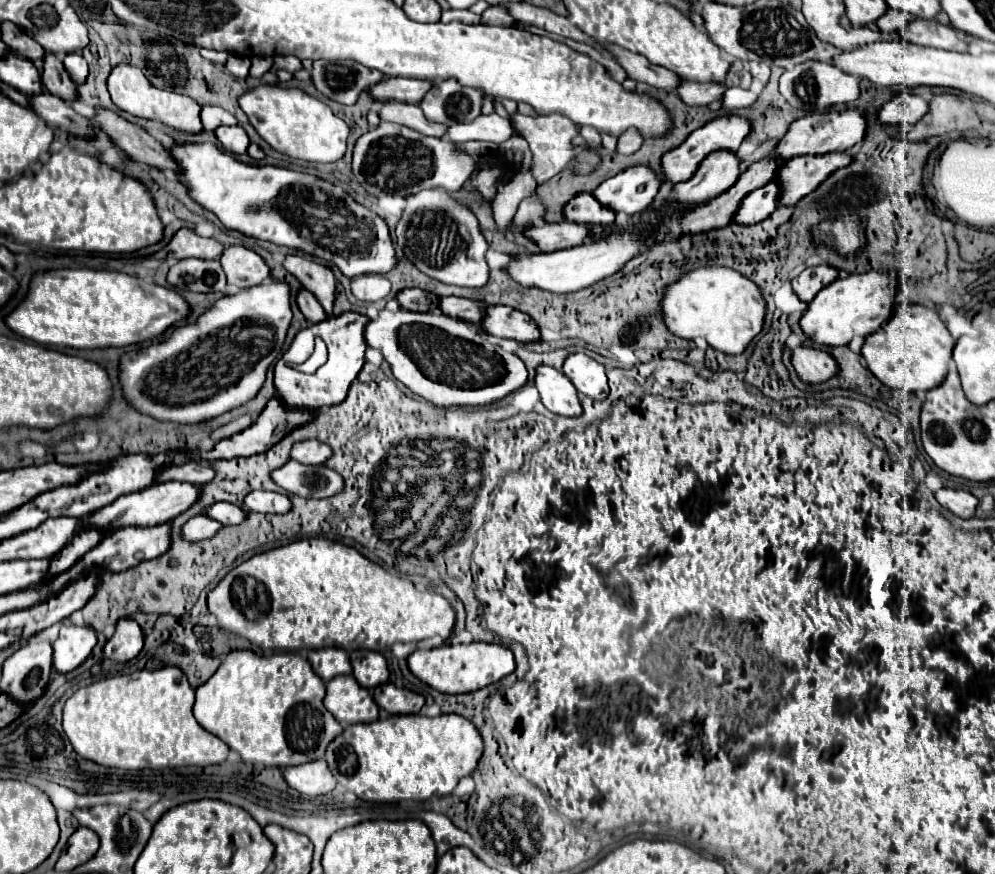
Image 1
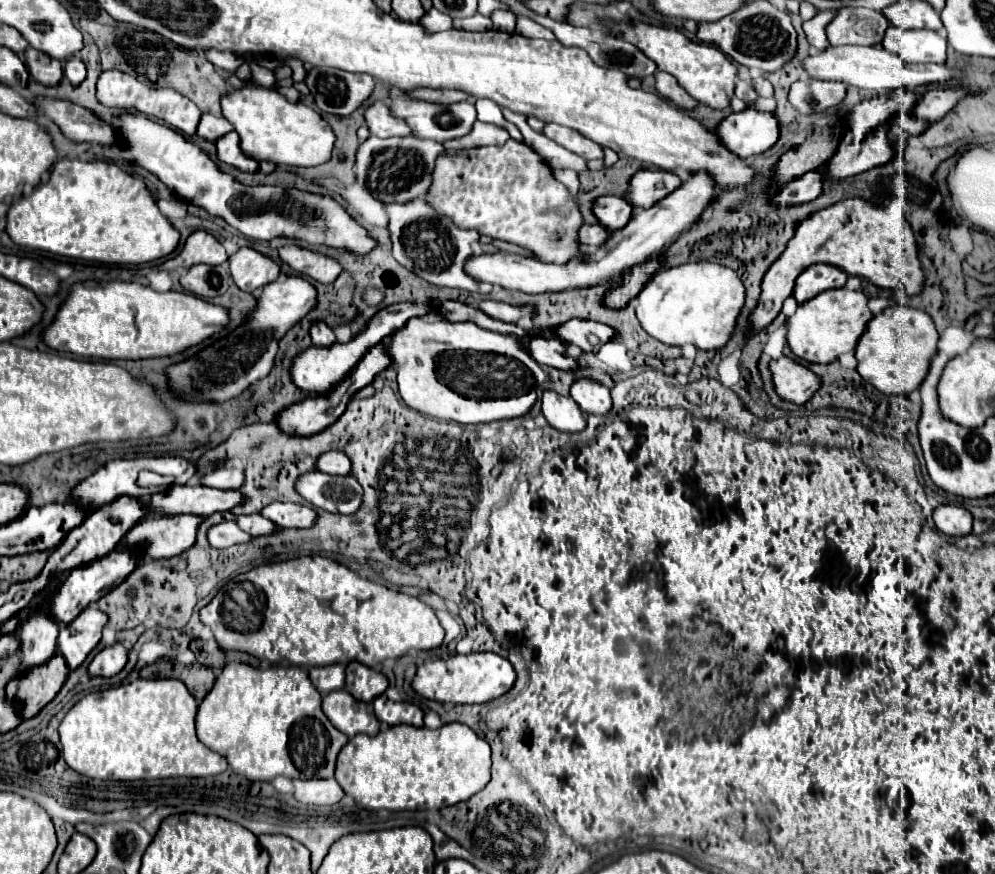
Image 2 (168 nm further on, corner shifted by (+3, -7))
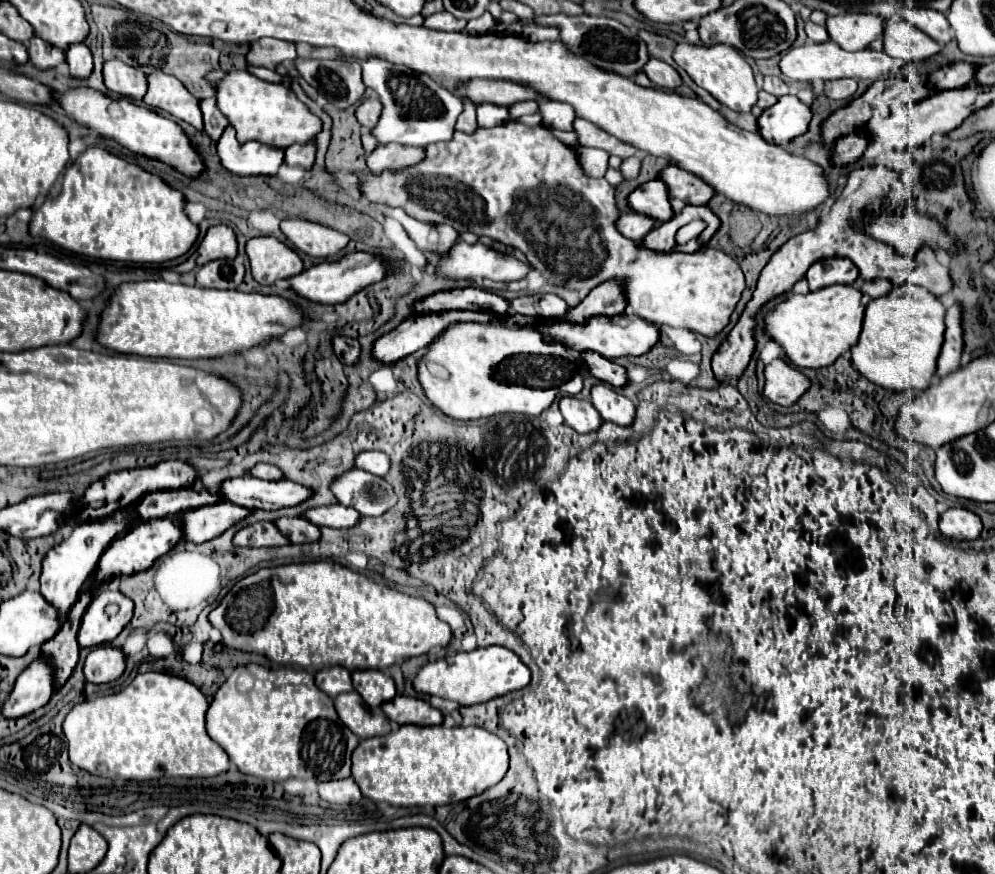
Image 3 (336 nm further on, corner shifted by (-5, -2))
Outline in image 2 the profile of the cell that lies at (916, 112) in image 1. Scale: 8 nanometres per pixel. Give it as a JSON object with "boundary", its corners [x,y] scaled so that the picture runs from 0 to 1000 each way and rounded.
{"boundary":[[[935,102],[923,109],[921,120],[917,122],[917,134],[929,134],[929,138],[945,138],[953,125],[961,120],[965,111],[969,111],[973,102]]]}

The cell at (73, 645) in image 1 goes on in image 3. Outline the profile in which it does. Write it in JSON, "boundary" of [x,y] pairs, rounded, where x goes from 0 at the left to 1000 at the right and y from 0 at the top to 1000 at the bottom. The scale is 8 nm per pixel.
{"boundary":[[[98,673],[80,714],[80,739],[86,741],[113,735],[133,709],[133,700],[133,686],[129,686],[129,682],[125,682],[121,675]]]}

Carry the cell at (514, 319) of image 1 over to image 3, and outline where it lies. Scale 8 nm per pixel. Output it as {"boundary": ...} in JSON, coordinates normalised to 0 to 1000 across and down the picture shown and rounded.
{"boundary":[[[587,403],[585,405],[587,414],[591,416],[591,421],[595,423],[595,428],[599,432],[603,432],[605,437],[617,442],[617,444],[625,444],[631,439],[631,428],[629,421],[625,421],[623,416],[599,405],[599,403]]]}

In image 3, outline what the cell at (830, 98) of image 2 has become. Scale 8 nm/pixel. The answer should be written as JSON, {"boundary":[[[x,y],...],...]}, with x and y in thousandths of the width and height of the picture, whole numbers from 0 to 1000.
{"boundary":[[[852,89],[852,92],[834,92],[834,94],[828,94],[828,108],[832,112],[838,112],[838,114],[850,114],[850,112],[856,112],[858,105],[860,105],[862,96],[860,92]]]}

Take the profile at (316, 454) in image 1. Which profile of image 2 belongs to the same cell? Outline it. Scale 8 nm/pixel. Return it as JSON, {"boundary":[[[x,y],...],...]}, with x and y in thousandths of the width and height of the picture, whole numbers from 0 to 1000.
{"boundary":[[[330,516],[318,525],[318,537],[322,537],[324,541],[330,541],[330,543],[350,543],[352,525],[342,516]]]}

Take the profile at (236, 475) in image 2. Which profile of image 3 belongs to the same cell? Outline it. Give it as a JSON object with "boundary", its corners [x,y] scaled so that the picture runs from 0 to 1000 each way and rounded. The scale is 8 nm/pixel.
{"boundary":[[[257,531],[253,535],[253,545],[263,547],[263,549],[283,549],[285,547],[281,535],[277,535],[275,531]]]}

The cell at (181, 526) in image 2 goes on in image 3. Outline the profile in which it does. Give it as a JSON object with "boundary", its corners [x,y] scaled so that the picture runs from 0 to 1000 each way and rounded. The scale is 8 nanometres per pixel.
{"boundary":[[[229,572],[219,574],[215,579],[197,581],[193,586],[183,588],[185,616],[193,618],[197,622],[209,620],[251,588],[253,588],[251,581],[233,577]]]}

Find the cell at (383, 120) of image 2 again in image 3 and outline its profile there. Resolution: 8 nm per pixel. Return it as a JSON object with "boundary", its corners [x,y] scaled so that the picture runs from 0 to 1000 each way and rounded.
{"boundary":[[[370,112],[358,124],[358,135],[366,146],[376,146],[380,135],[382,135],[382,126],[384,126],[382,114],[380,112]]]}

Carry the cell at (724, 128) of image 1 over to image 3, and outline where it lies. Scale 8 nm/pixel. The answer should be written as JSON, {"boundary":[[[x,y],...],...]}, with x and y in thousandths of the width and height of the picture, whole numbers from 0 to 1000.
{"boundary":[[[786,110],[782,119],[768,126],[762,135],[764,153],[778,165],[788,165],[812,149],[816,126],[800,110]]]}

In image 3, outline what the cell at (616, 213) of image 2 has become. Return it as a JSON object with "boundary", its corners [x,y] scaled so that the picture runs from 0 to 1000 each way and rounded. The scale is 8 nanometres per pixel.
{"boundary":[[[653,206],[653,208],[641,213],[633,222],[631,229],[633,229],[633,238],[637,243],[649,245],[657,252],[669,254],[677,247],[673,224],[671,224],[671,213],[665,206]]]}

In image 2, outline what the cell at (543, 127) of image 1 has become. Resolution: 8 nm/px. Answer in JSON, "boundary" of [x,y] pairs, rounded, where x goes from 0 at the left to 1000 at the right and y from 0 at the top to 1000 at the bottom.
{"boundary":[[[549,141],[545,148],[547,154],[551,154],[555,161],[559,161],[561,166],[565,166],[567,170],[591,182],[605,182],[605,168],[589,157],[585,157],[583,152],[579,152],[577,148],[571,148],[567,143],[561,141]]]}

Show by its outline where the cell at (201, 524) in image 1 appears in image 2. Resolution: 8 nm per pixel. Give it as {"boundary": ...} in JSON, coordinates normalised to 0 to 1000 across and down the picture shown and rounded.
{"boundary":[[[223,596],[221,601],[213,601],[207,610],[209,621],[217,628],[225,628],[225,626],[233,626],[237,621],[245,621],[251,619],[253,614],[249,610],[245,610],[235,596]]]}

